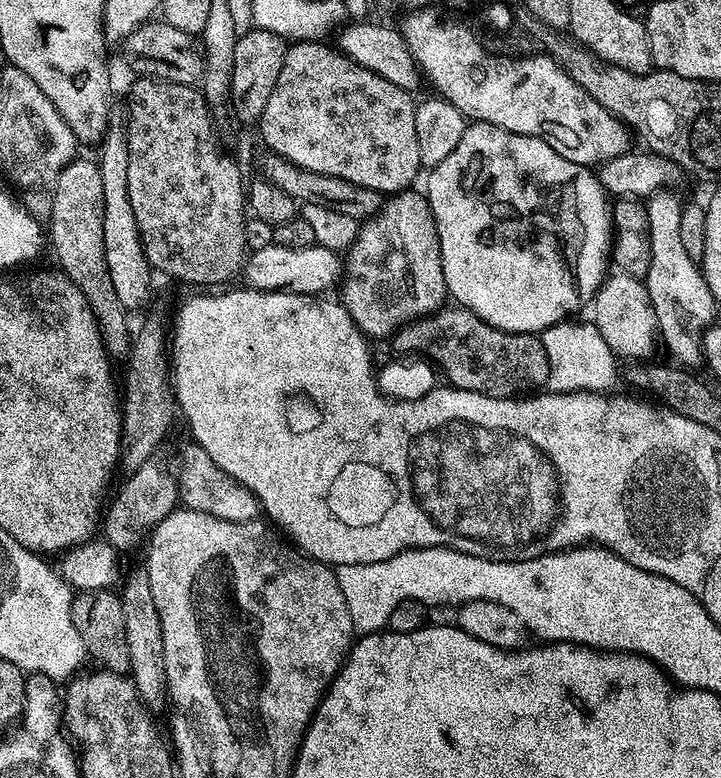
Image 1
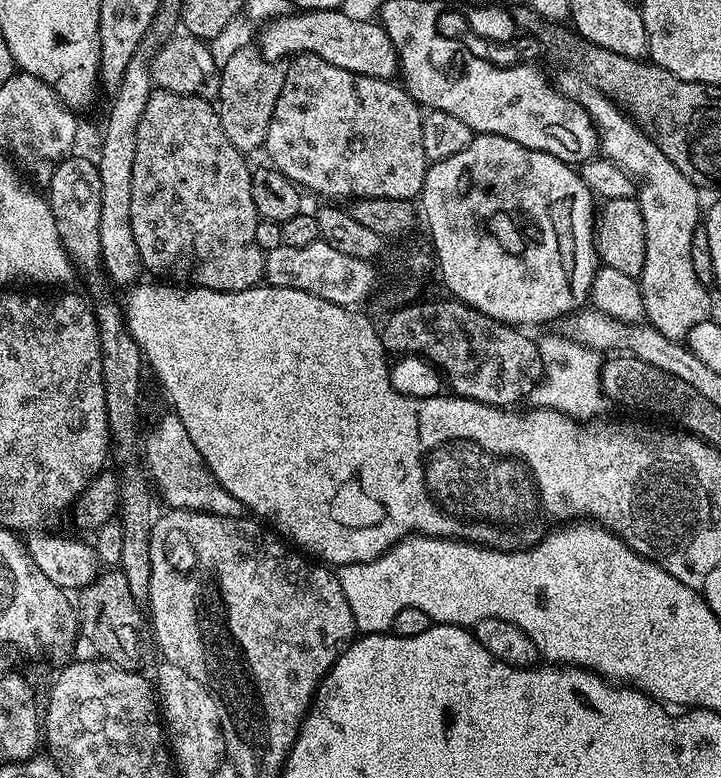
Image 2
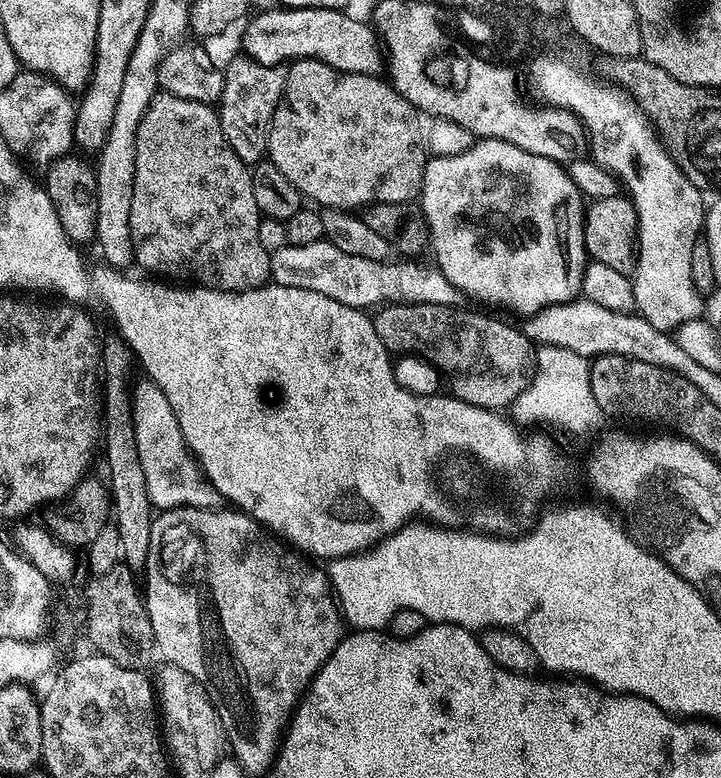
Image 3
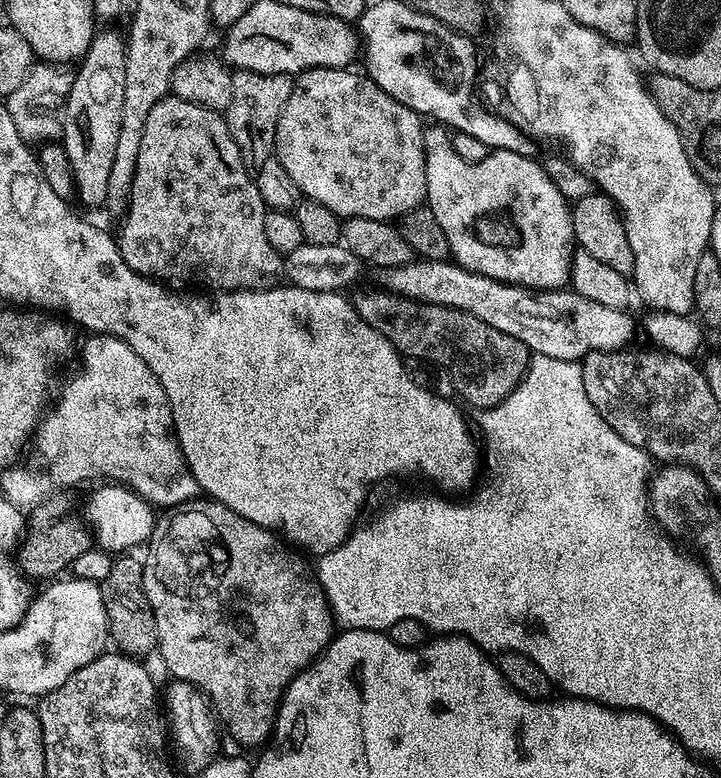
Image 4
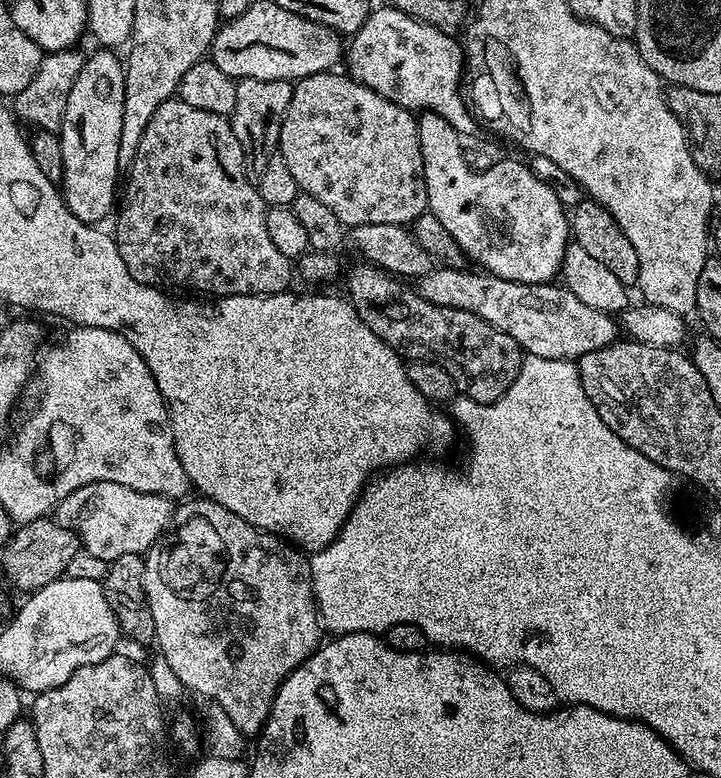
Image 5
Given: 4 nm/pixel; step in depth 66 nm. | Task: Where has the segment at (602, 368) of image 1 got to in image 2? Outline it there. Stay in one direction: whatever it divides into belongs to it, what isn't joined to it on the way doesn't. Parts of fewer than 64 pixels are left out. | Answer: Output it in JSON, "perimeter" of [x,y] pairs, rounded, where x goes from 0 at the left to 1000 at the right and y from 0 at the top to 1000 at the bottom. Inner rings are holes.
{"perimeter":[[[748,433],[749,459],[755,467],[755,482],[749,486],[738,504],[735,514],[745,524],[770,524],[773,530],[784,530],[786,535],[821,537],[828,533],[835,515],[832,501],[834,454],[811,443],[803,442],[791,433]]]}

